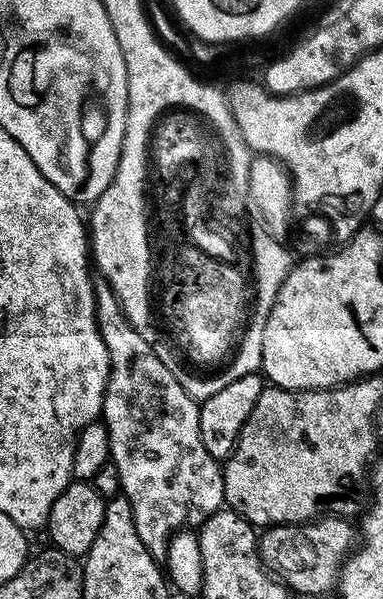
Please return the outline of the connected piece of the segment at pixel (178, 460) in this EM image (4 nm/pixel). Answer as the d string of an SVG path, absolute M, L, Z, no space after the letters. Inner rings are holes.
M98 283L95 291L97 293L97 325L109 355L109 381L105 387L105 397L101 403L101 416L109 431L109 458L112 464L117 467L121 492L131 502L131 514L135 518L135 530L139 534L139 542L143 542L143 546L147 546L147 554L151 554L157 561L161 562L165 559L167 546L174 532L200 529L205 520L211 518L211 514L221 511L225 504L225 491L223 490L223 478L221 477L223 468L215 457L207 454L207 450L203 446L203 438L199 434L199 414L201 410L198 401L193 400L192 396L187 394L187 390L181 385L178 373L165 366L156 356L152 344L148 344L143 338L143 334L139 334L139 330L135 330L131 326L131 322L127 322L127 318L121 309L121 303L118 302L117 296L108 284Z

